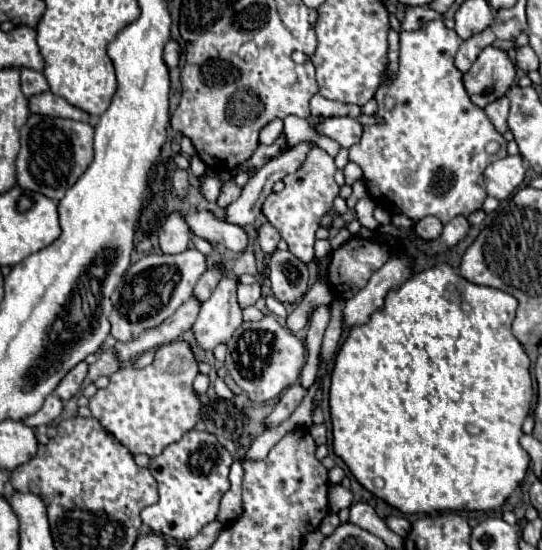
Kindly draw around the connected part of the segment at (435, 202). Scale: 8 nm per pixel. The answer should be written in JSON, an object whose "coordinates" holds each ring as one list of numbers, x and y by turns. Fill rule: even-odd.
{"coordinates":[[430,21,430,25,424,25,418,33,402,31,398,73,392,77,390,83,386,83,386,79,390,77,390,71,386,69,382,83,374,95,378,103,378,111,374,115,380,117,382,123,366,125,360,141,350,147,350,161,360,165,364,173,362,181,372,201,388,213,402,213,408,215,412,221,434,215,442,223,448,223,458,215,468,217,470,213,478,211,486,199,482,171,486,169,486,165,506,155,506,141,490,125,484,111,470,101,462,85,462,73,454,65,454,55,460,43,462,39,456,35,456,31,446,29,442,21],[384,95,392,95,396,99,396,107,392,111,384,109],[488,141,500,143,500,151,496,155,486,153,484,147]]}

